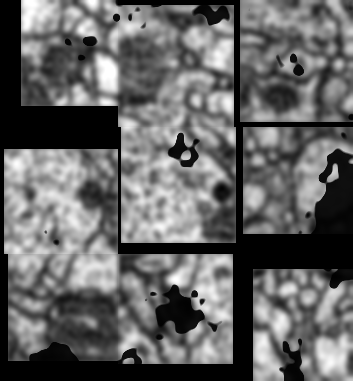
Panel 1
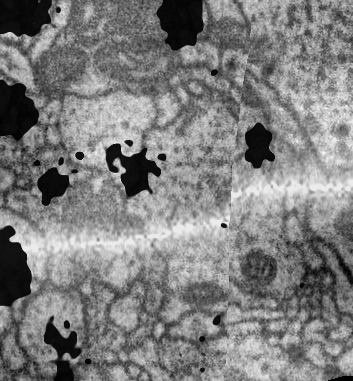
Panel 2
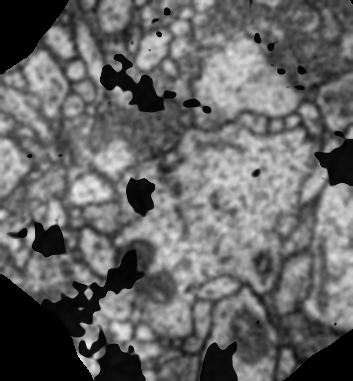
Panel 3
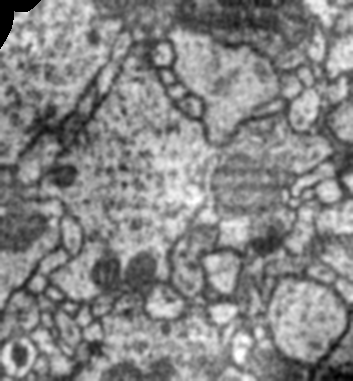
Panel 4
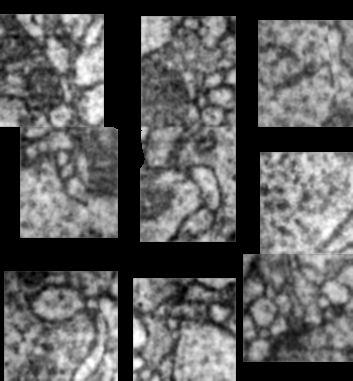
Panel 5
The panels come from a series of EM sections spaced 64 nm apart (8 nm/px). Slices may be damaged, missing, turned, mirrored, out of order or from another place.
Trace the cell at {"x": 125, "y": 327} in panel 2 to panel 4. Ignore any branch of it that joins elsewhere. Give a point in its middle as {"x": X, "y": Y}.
{"x": 221, "y": 267}

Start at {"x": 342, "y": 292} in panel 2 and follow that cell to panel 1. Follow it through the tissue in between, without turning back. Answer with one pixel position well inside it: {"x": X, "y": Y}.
{"x": 272, "y": 314}

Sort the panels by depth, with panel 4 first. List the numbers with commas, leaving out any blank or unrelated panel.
4, 3, 5, 1, 2

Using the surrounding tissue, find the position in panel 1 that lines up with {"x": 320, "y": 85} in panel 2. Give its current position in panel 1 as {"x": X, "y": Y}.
{"x": 136, "y": 133}

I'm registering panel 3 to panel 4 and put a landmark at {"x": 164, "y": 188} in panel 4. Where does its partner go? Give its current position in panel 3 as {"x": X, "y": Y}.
{"x": 197, "y": 189}

